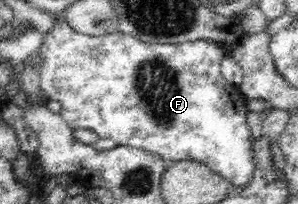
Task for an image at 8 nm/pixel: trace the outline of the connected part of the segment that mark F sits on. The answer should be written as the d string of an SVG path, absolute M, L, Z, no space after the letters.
M57 17L53 22L50 31L47 31L41 38L39 76L42 91L46 92L47 98L52 101L59 101L61 104L61 116L64 121L74 129L90 129L98 135L99 139L112 139L116 146L128 146L135 149L142 149L155 156L159 156L166 164L178 161L196 161L202 163L210 170L218 173L218 176L228 182L233 187L246 188L251 183L255 171L255 164L252 158L253 138L250 128L247 126L247 98L239 86L228 83L223 79L221 63L226 59L224 51L212 41L198 40L185 41L171 44L170 42L144 42L136 37L125 33L114 31L100 35L98 37L84 35L74 31L70 24L62 17Z

